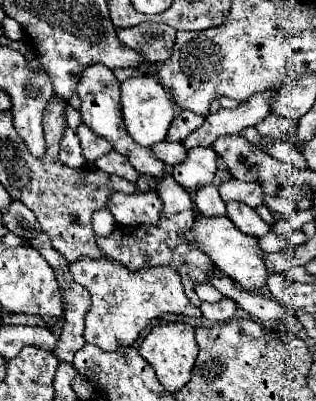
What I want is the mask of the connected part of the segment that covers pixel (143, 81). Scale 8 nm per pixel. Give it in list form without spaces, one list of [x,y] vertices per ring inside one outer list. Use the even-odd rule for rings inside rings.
[[[150,75],[132,77],[120,85],[120,107],[122,107],[122,119],[126,131],[142,147],[150,147],[166,137],[166,131],[174,119],[174,109],[176,109],[166,89],[162,89],[158,79]]]

